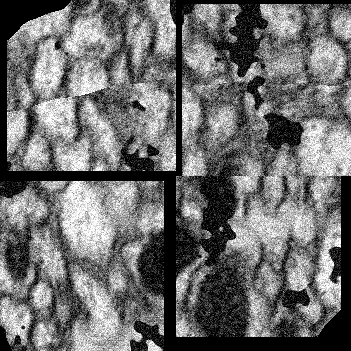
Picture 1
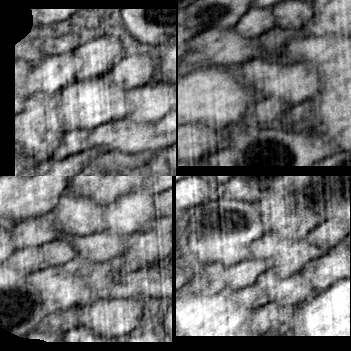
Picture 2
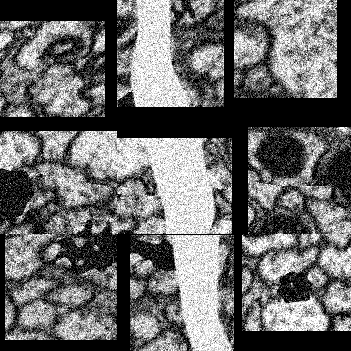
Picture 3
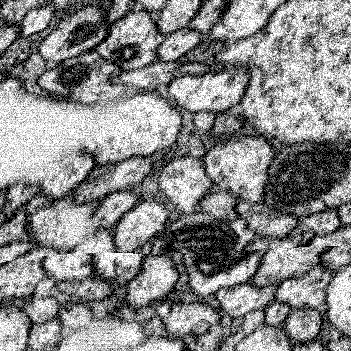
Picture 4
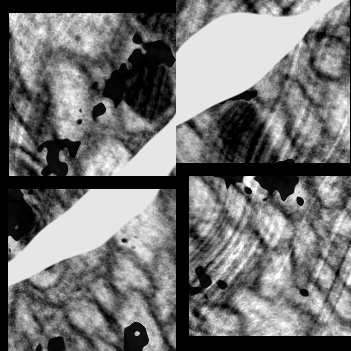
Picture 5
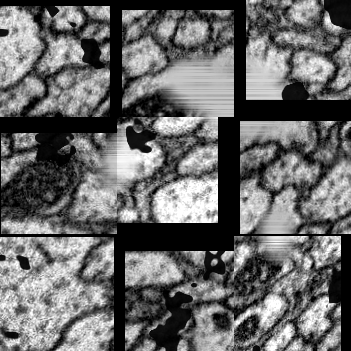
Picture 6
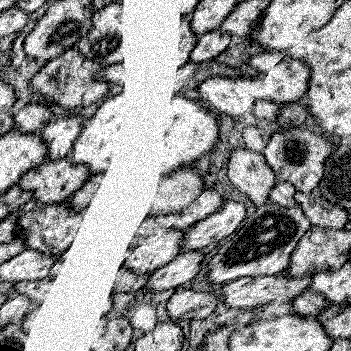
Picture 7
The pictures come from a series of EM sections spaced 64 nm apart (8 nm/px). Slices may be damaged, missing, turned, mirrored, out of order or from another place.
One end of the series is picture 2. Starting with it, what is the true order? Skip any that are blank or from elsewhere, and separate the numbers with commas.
2, 1, 5, 3, 7, 4, 6

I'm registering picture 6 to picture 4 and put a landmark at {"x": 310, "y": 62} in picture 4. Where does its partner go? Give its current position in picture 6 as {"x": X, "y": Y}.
{"x": 15, "y": 295}

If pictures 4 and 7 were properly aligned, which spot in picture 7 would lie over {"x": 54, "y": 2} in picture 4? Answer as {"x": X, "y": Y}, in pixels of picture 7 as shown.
{"x": 35, "y": 0}

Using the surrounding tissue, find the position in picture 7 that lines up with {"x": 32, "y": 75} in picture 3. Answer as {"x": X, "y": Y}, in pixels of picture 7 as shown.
{"x": 44, "y": 60}

